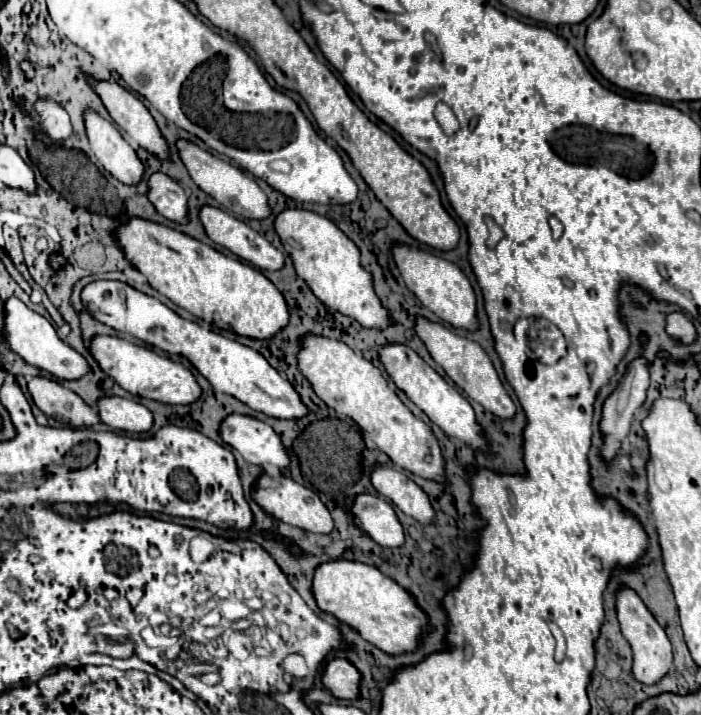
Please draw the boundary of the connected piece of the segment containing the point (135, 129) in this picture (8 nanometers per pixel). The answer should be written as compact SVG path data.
M90 79L92 87L100 95L102 103L106 105L110 117L116 121L118 127L126 131L132 143L140 145L142 149L156 155L160 161L166 161L170 157L168 143L158 129L154 117L144 107L144 103L124 87L120 87L114 81L94 81Z

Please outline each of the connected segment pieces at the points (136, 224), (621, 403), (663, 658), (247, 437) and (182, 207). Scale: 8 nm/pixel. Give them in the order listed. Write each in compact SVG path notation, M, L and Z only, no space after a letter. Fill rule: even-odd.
M140 217L130 219L126 225L120 225L120 229L116 231L116 237L118 237L118 245L122 247L126 257L134 263L134 267L138 271L142 271L148 277L148 283L154 289L158 289L162 295L166 295L172 303L180 305L182 309L186 309L188 313L192 313L204 321L216 325L218 329L230 331L234 335L250 337L250 339L272 339L290 321L290 313L288 313L284 295L274 287L274 283L270 279L266 279L264 273L250 267L248 263L226 257L226 255L218 253L216 249L212 249L210 245L204 245L180 231L174 231L166 225L158 225L158 223L140 219Z
M636 359L622 377L618 389L606 399L602 409L600 431L604 433L602 455L612 459L620 453L622 439L630 431L630 421L634 411L644 403L648 391L648 363L646 359Z
M622 589L616 599L618 609L618 621L622 627L622 635L628 639L632 651L634 651L634 677L644 685L656 685L662 677L668 675L672 667L672 645L666 637L664 629L656 623L652 613L646 609L642 599L632 589Z
M234 413L222 421L220 433L224 443L238 449L248 463L259 465L270 477L281 477L282 467L290 465L280 435L264 421Z
M154 173L148 181L148 199L160 215L174 223L188 221L188 195L182 185L164 173Z

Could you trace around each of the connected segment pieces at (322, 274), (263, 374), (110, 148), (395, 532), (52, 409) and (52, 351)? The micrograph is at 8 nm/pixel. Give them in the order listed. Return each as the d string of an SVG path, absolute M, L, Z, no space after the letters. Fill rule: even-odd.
M286 209L274 221L284 249L294 261L296 273L308 283L312 293L330 309L356 319L366 329L384 331L392 325L392 313L382 305L374 291L372 275L360 263L360 249L333 221L304 209Z
M94 281L84 287L82 303L100 323L128 333L148 345L154 345L162 351L182 355L212 383L216 391L224 391L238 401L246 403L250 409L266 413L274 419L302 419L310 411L302 403L300 395L288 379L284 379L258 351L224 337L211 326L198 325L194 321L178 317L158 299L126 285L120 281Z
M92 109L84 113L84 123L92 151L102 167L124 185L138 185L144 177L144 163L138 159L136 151L124 141L118 129Z
M362 493L352 505L356 525L382 547L402 547L404 527L396 517L392 503L384 497Z
M30 379L28 389L36 407L48 417L54 417L58 423L70 427L92 427L100 421L98 413L90 405L86 405L74 391L62 387L54 379Z
M10 297L6 301L6 335L4 337L10 345L10 349L14 353L18 353L26 363L52 373L56 379L72 381L72 379L84 377L90 371L88 361L58 337L54 325L46 317L42 317L40 313L28 309L16 297Z

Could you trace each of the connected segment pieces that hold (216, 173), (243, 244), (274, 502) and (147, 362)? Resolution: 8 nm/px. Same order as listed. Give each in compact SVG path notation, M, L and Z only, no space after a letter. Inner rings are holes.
M178 141L178 151L180 151L180 157L190 173L190 177L194 179L194 183L206 191L208 195L212 195L218 203L222 203L228 211L236 213L236 215L242 215L244 219L266 219L270 215L270 205L268 205L268 197L266 193L258 187L258 183L248 177L242 169L234 167L232 163L200 149L198 145L192 145L190 141Z
M202 207L200 221L214 243L230 249L248 263L266 271L278 271L284 267L284 255L272 243L226 211L216 207Z
M282 477L282 485L276 487L276 489L262 489L262 487L258 487L252 493L252 497L258 501L258 505L266 513L270 513L272 517L276 517L282 523L288 523L288 525L294 525L294 527L300 527L300 529L312 531L312 533L332 533L332 529L334 529L334 521L330 517L330 511L320 501L318 493L314 493L312 489L296 483L290 477Z
M98 335L92 339L90 353L100 363L102 371L108 373L130 395L154 399L154 401L168 403L168 405L190 405L190 403L198 401L202 395L202 387L198 385L198 381L194 379L190 369L186 369L182 363L178 363L170 357L164 357L148 347L128 343L120 337Z

